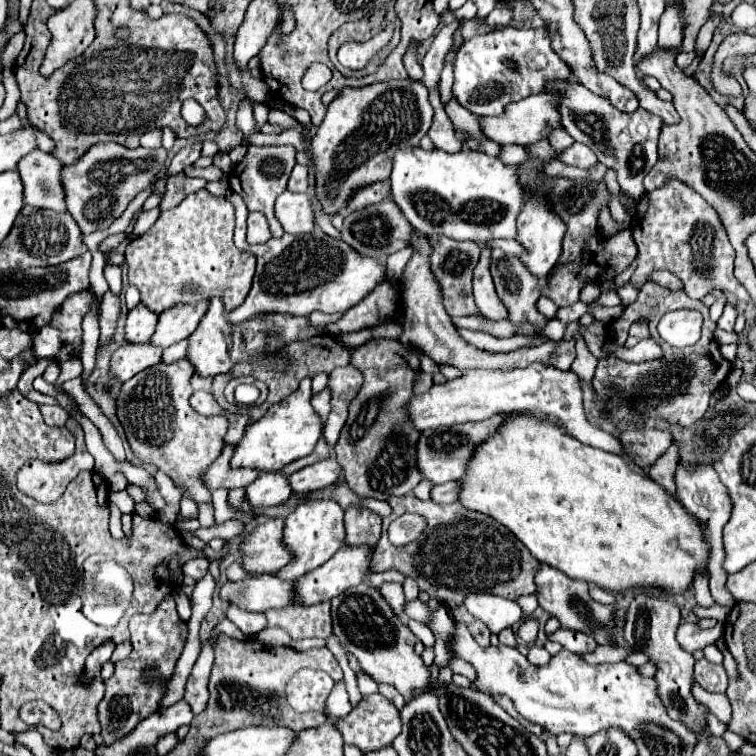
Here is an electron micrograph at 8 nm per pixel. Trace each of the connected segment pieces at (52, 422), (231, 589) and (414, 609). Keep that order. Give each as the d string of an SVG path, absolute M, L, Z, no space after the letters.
M41 404L39 406L41 408L41 412L43 412L43 418L45 418L45 424L47 426L55 426L55 428L61 428L61 426L65 426L67 422L67 412L61 408L61 406L45 406L45 404Z
M247 576L239 582L227 582L219 588L219 598L249 610L249 612L265 612L271 608L285 608L293 602L293 584L283 584L283 580L279 580L277 576Z
M415 600L411 604L405 604L405 614L409 618L413 618L413 620L425 620L427 622L427 618L429 618L429 606L423 604L423 602L419 602L419 600Z

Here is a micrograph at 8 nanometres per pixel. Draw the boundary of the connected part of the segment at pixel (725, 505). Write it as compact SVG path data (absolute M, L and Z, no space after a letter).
M679 464L677 472L675 472L675 482L677 482L677 496L679 496L679 500L683 502L687 512L691 512L691 516L699 520L699 524L703 528L703 538L709 544L707 570L709 570L711 596L721 606L733 606L733 600L731 600L731 596L727 594L727 588L725 588L727 572L723 572L723 542L721 542L721 530L723 530L723 526L727 524L727 520L731 516L731 500L727 496L727 490L723 488L717 472L711 466L699 466L697 470L685 470Z

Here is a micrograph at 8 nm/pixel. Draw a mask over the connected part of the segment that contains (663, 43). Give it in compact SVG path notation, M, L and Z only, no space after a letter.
M667 4L665 12L659 18L659 46L661 48L679 48L683 34L683 20L679 16L679 4Z

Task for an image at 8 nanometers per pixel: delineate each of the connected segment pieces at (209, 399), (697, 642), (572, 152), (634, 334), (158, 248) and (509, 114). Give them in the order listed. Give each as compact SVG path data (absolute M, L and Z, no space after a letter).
M205 391L193 392L191 406L204 416L218 415L223 412L211 393Z
M695 622L681 624L677 630L677 642L683 650L693 654L695 650L703 650L705 646L714 644L723 633L722 623L717 623L713 628L701 628Z
M575 142L573 148L567 148L567 152L557 152L557 156L561 162L577 168L595 168L599 164L595 152L581 142Z
M639 320L639 322L635 322L635 324L631 326L629 338L627 338L625 346L635 346L635 344L637 344L639 340L643 340L643 338L649 338L649 330L647 330L647 322L645 322L645 320Z
M199 190L189 194L181 204L171 210L163 210L155 226L137 240L131 240L125 248L127 260L127 276L129 284L141 292L141 302L155 314L169 310L177 304L197 304L203 300L211 300L219 296L227 312L235 310L243 304L245 296L251 290L251 280L255 274L255 256L251 252L241 252L233 244L233 228L235 228L235 208L227 198L219 198L209 194L207 190Z
M533 94L533 96L527 96L523 100L511 102L505 106L503 114L479 118L481 132L497 144L521 144L521 146L525 146L525 144L533 144L537 140L543 140L543 138L547 138L547 132L551 132L551 128L561 126L559 124L559 112L553 106L553 102L555 102L555 94Z

